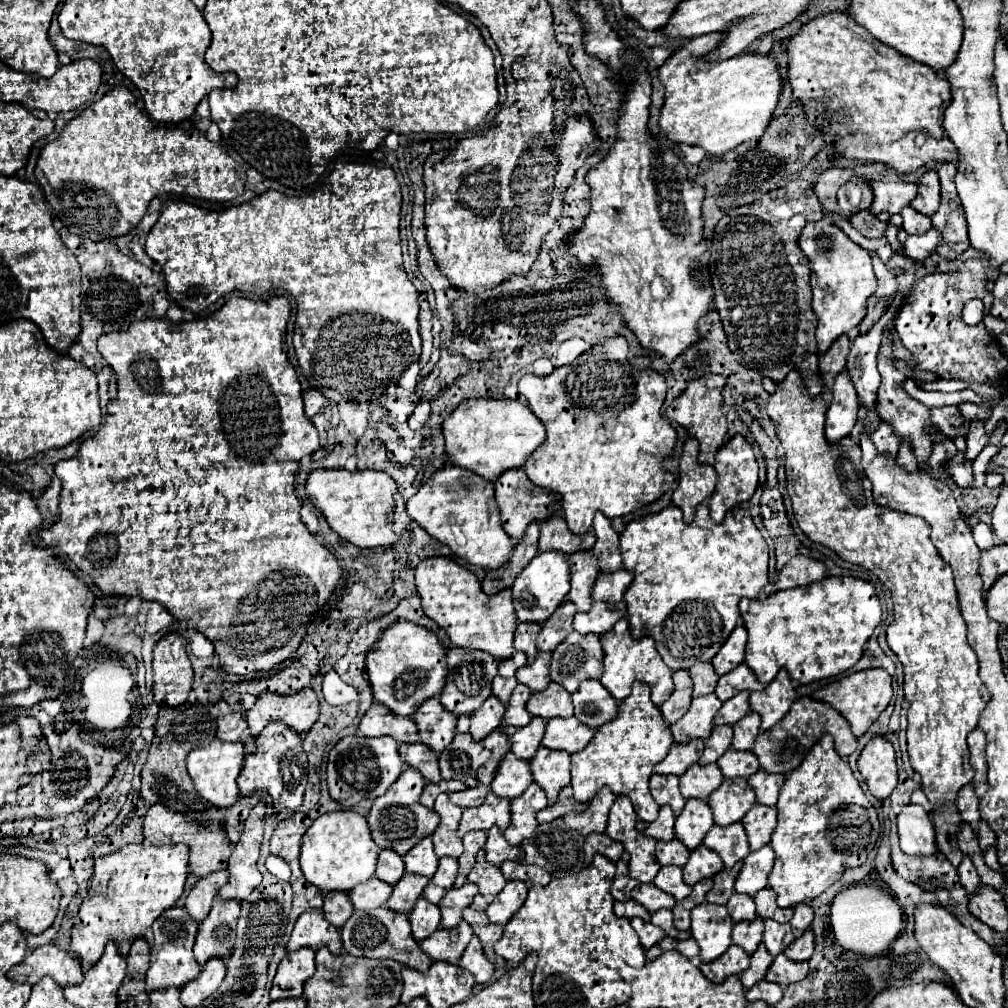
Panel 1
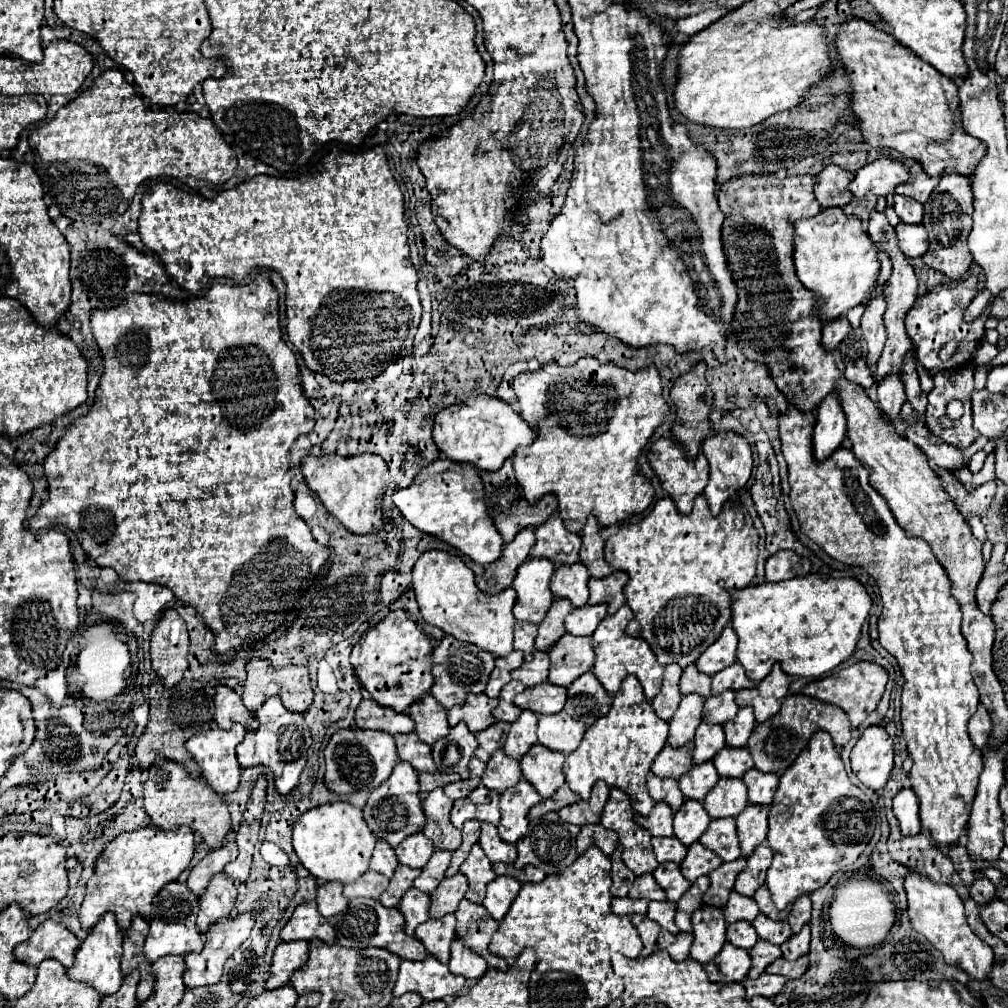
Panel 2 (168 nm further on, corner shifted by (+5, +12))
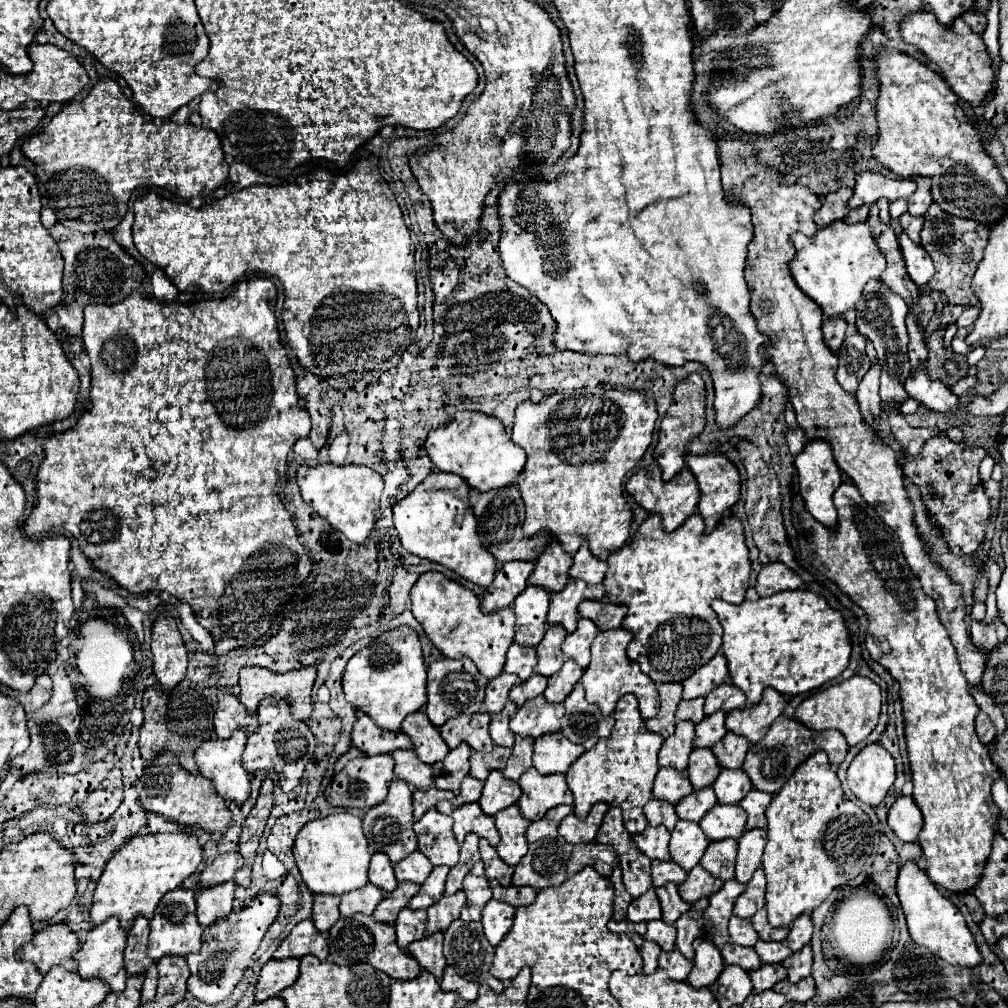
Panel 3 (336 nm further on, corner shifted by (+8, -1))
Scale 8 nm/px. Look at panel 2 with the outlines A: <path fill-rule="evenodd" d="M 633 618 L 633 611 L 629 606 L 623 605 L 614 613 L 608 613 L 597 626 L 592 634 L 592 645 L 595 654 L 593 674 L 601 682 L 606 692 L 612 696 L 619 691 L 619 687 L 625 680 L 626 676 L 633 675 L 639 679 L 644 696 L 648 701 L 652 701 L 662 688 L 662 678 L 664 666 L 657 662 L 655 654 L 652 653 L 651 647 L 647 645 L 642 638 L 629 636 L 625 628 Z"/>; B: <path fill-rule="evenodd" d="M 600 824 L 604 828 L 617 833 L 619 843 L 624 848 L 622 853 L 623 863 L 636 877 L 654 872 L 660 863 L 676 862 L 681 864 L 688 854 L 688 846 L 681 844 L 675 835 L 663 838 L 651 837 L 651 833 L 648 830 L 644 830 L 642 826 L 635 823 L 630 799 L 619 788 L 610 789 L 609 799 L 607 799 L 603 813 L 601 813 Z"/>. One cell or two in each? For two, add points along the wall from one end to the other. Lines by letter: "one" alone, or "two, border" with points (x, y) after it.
A: one
B: two, border (652, 837), (651, 845), (654, 856), (660, 862)

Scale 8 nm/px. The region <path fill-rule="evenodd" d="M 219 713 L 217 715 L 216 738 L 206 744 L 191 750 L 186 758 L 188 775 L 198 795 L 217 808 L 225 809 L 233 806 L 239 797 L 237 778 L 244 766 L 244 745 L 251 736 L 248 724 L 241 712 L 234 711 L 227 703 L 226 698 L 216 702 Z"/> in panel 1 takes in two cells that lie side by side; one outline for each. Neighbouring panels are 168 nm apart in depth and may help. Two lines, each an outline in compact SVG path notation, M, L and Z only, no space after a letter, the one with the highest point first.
M226 698L216 702L219 713L217 715L216 738L221 742L241 742L246 745L251 736L248 724L241 712L234 711L227 703Z
M215 738L209 744L191 750L186 758L188 775L198 795L217 808L233 806L239 797L237 778L244 766L245 749L241 742L221 742Z

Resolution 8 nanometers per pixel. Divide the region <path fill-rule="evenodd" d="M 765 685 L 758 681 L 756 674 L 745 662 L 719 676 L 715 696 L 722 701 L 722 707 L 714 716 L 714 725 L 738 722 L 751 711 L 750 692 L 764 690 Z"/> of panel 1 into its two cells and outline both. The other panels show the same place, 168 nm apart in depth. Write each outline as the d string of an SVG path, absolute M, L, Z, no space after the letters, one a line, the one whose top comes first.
M745 662L740 663L736 668L719 676L717 686L715 689L715 696L720 698L720 701L727 702L728 699L735 697L736 694L743 693L744 690L749 692L764 690L765 685L758 681L756 674L753 674L753 671Z
M744 690L743 693L736 694L735 697L722 703L721 710L714 716L714 725L725 725L738 722L751 711L749 703L750 692Z

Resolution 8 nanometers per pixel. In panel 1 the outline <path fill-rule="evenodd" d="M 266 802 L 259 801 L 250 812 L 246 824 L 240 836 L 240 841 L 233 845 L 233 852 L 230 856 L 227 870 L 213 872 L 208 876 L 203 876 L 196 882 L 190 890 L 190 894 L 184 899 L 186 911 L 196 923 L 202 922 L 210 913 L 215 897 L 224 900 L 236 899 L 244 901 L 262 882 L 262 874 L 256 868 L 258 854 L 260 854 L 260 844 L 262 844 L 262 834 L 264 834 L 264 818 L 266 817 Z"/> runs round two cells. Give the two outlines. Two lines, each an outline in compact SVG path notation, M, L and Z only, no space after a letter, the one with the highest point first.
M259 801L250 812L240 836L240 841L233 845L233 852L227 866L228 882L217 893L217 898L244 901L262 882L262 874L256 868L262 834L266 802Z
M227 870L213 872L200 878L190 890L190 894L184 899L185 908L196 923L208 916L218 891L228 882L228 876Z

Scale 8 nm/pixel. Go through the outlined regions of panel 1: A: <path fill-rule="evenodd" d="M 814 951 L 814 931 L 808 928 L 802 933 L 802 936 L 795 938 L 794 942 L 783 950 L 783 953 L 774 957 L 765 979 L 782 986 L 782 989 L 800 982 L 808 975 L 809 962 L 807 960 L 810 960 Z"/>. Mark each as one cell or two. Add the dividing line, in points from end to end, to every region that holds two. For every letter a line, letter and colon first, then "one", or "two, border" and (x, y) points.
A: two, border (783, 952), (793, 961), (806, 961)

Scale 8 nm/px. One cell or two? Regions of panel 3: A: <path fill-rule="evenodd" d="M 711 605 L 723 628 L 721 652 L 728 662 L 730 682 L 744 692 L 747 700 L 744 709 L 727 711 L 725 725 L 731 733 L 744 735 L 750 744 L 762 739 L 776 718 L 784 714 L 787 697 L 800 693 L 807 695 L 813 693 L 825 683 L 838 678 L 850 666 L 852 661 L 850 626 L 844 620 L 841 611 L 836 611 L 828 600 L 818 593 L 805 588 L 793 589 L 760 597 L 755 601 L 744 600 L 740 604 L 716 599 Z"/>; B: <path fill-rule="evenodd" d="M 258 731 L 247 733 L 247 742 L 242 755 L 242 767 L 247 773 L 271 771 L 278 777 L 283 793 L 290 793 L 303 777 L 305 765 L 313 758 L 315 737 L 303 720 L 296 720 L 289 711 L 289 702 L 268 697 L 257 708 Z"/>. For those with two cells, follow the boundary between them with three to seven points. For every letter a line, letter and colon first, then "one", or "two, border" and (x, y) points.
A: two, border (786, 697), (781, 692), (768, 686), (762, 692), (759, 701), (747, 704)
B: one

